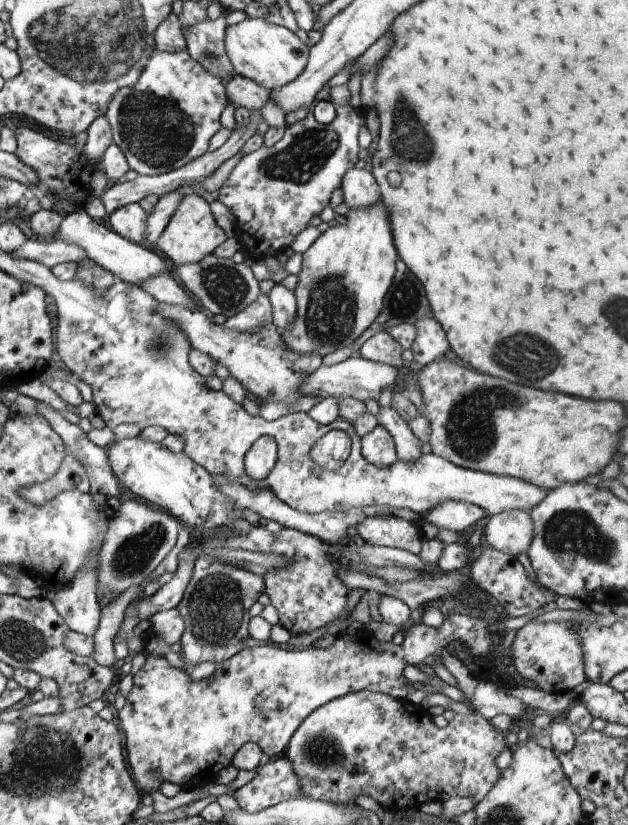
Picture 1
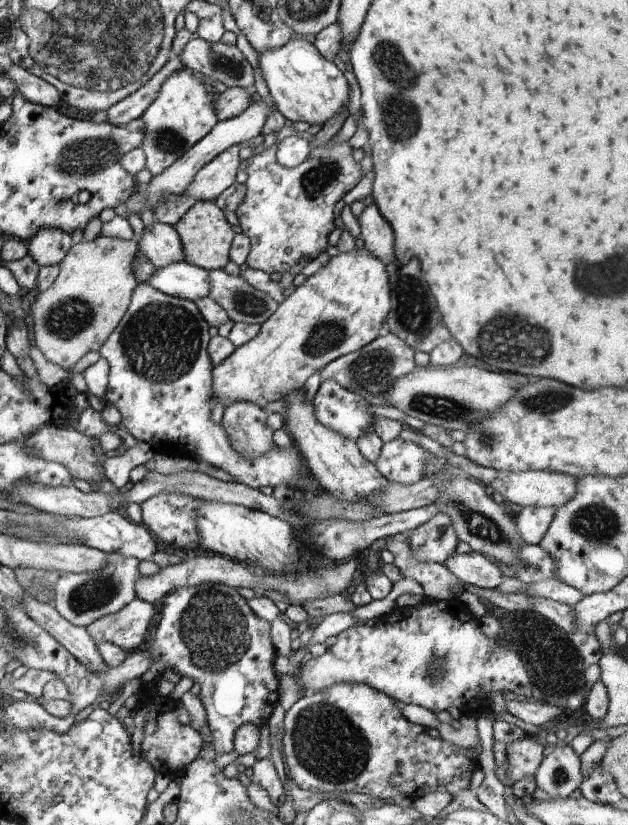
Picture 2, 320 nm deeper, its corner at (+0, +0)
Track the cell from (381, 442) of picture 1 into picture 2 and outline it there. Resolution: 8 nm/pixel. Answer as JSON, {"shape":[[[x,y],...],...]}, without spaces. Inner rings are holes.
{"shape":[[[398,437],[384,443],[374,464],[390,483],[411,485],[424,478],[428,458],[429,452],[424,447]]]}

